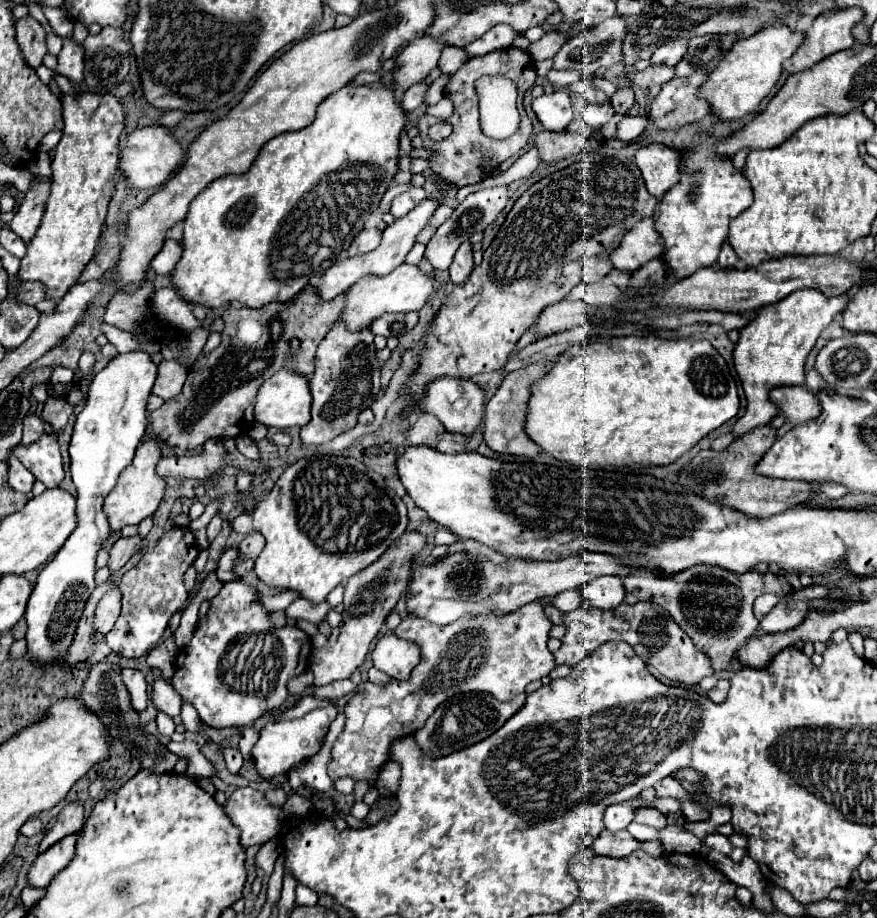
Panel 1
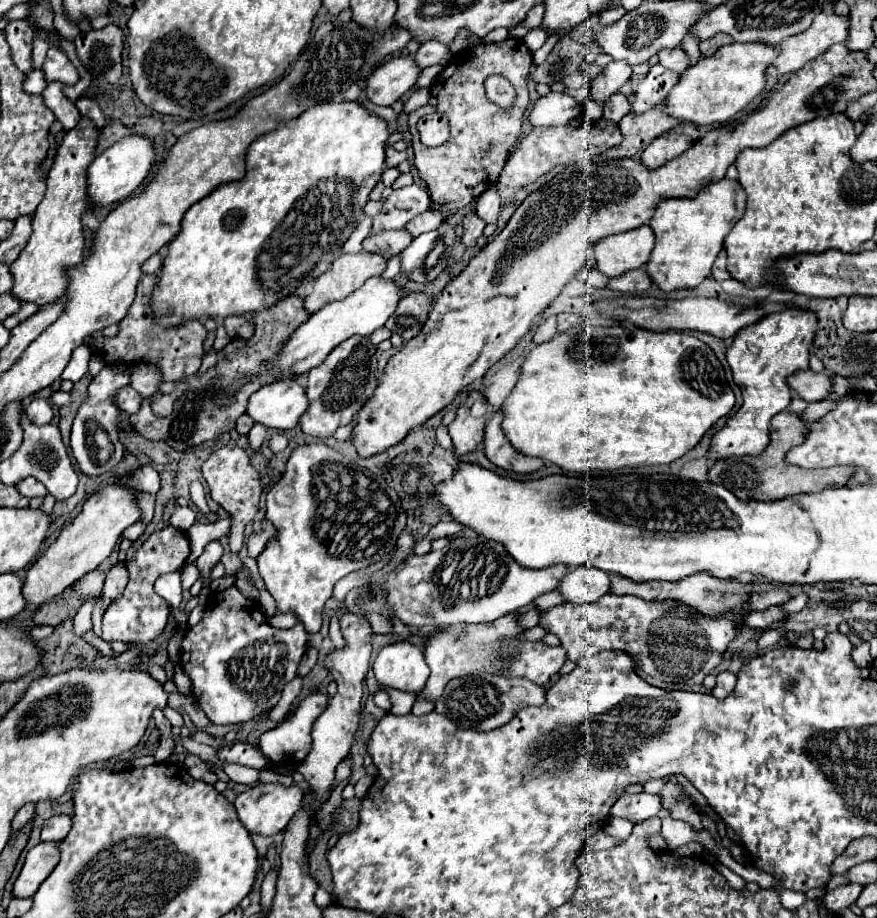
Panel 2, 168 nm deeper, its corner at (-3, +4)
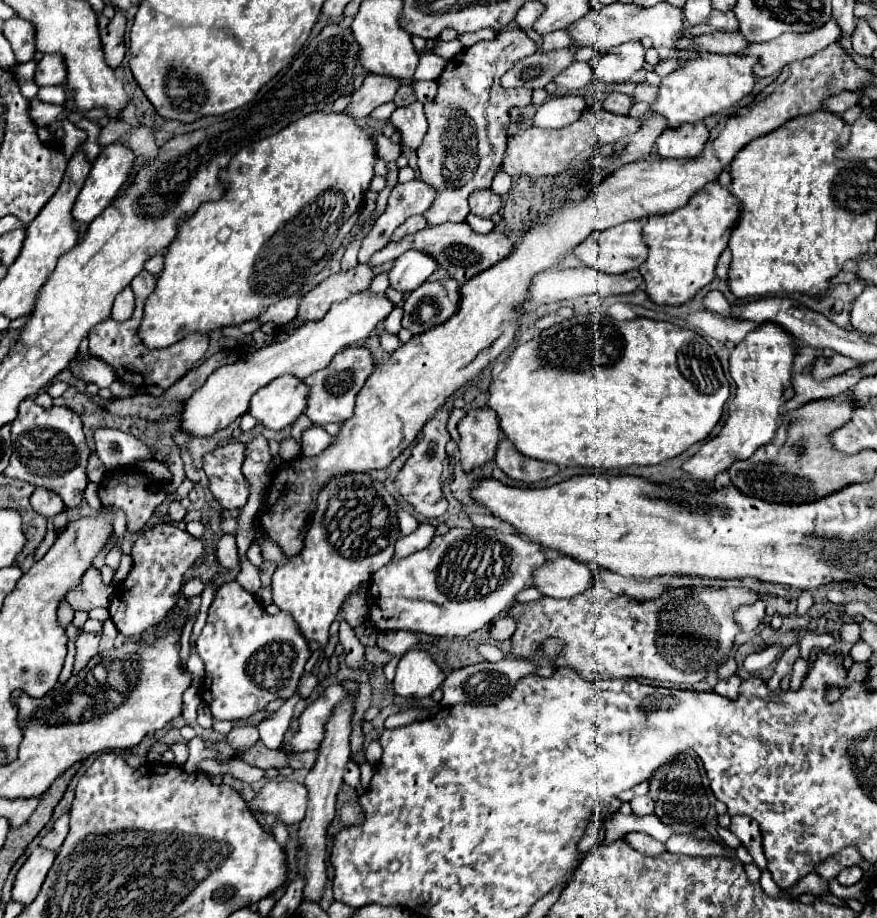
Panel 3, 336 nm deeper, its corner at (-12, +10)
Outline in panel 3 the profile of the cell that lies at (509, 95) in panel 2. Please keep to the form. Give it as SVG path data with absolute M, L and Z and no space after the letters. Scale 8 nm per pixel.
M561 48L561 50L537 50L535 54L523 58L513 66L509 72L501 76L503 88L543 88L547 82L553 80L559 72L563 72L573 62L573 48Z

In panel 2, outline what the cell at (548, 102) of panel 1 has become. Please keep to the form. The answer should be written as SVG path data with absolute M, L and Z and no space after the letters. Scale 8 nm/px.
M550 92L536 100L530 112L532 126L562 126L582 112L582 106L566 92Z

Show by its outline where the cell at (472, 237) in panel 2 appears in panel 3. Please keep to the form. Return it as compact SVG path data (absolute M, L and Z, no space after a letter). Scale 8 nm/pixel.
M491 188L475 190L469 196L469 206L471 206L473 214L477 214L481 218L489 218L491 214L497 214L497 210L501 208L501 196L495 194Z

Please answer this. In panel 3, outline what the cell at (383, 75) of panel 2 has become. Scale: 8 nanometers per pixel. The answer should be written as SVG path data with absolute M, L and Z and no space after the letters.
M367 74L361 88L351 92L351 102L345 108L345 112L351 118L365 118L371 114L371 110L375 110L377 106L391 102L395 92L399 88L399 80L395 78L385 78L385 76L375 76L375 74Z

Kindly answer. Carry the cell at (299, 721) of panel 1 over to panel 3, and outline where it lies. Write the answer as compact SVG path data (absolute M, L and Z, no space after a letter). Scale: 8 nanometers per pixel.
M341 684L329 686L313 704L303 710L303 714L299 716L299 732L293 734L289 730L285 742L291 744L295 752L317 750L325 738L325 724L333 716L337 704L347 698L347 694L349 690L345 690Z

